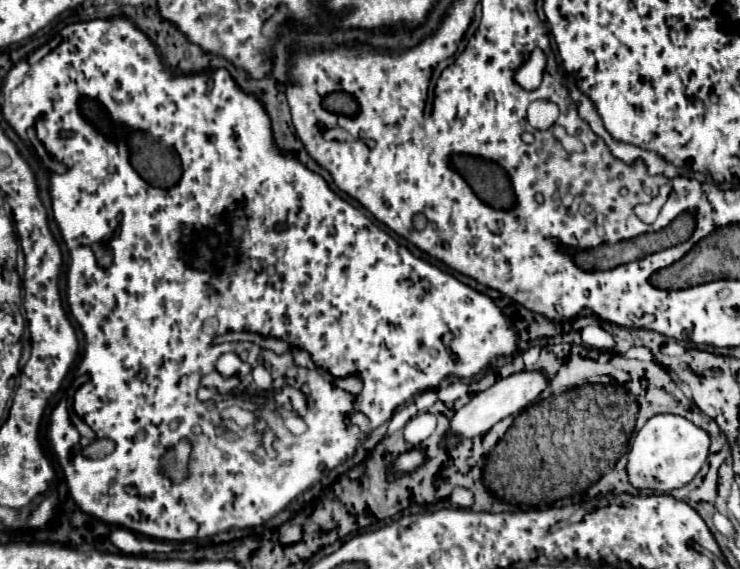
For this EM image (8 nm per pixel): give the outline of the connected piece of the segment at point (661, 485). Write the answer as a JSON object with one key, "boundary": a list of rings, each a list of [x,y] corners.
{"boundary":[[[659,413],[653,415],[643,429],[635,435],[633,445],[629,449],[627,475],[633,487],[651,489],[669,493],[671,489],[679,489],[687,485],[697,471],[703,467],[709,455],[709,433],[685,417]]]}

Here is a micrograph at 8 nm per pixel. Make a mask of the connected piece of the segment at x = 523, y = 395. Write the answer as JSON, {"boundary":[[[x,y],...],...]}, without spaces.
{"boundary":[[[521,371],[521,373],[513,373],[509,377],[499,379],[493,387],[489,387],[483,393],[477,393],[465,407],[461,407],[455,413],[455,417],[451,419],[449,431],[445,435],[445,445],[453,447],[453,445],[461,443],[463,439],[487,433],[497,421],[501,421],[513,413],[519,413],[527,405],[531,405],[545,387],[547,387],[547,377],[541,371]]]}

